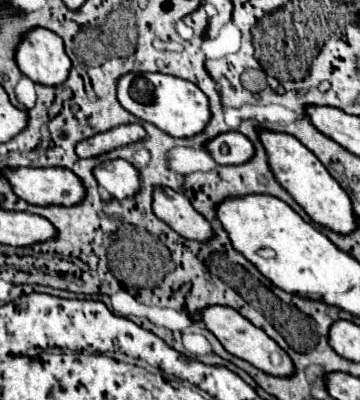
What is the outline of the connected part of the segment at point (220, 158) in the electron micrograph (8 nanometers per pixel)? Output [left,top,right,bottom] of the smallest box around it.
[208,131,254,165]

